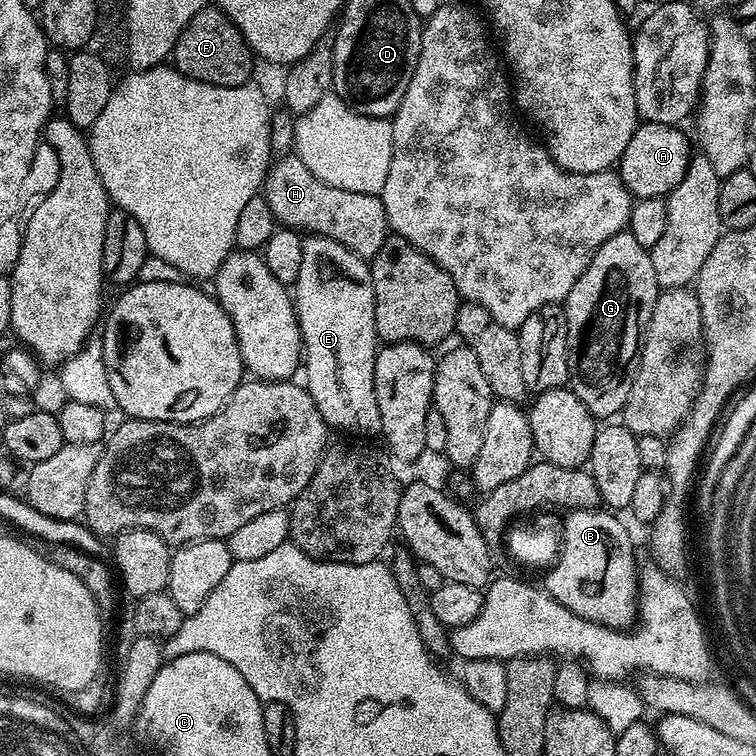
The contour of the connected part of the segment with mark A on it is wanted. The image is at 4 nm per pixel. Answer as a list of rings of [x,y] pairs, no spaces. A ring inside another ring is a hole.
[[[637,123],[630,142],[626,142],[626,150],[618,161],[618,174],[636,200],[646,198],[666,198],[682,182],[692,161],[694,148],[688,145],[684,137],[683,127],[675,124]]]

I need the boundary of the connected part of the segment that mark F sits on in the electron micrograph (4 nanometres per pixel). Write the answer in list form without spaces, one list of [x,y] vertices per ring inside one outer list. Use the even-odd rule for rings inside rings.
[[[206,6],[190,18],[170,60],[182,74],[214,86],[238,86],[252,80],[254,53],[242,38],[238,26],[234,26],[227,14],[215,6]]]

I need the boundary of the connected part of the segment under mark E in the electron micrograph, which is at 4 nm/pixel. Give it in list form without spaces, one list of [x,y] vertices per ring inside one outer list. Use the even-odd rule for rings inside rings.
[[[308,234],[303,237],[303,241],[302,271],[298,273],[294,285],[296,324],[300,328],[302,341],[303,379],[329,429],[341,428],[344,432],[357,432],[360,435],[357,437],[360,438],[372,438],[368,436],[380,432],[382,414],[378,414],[378,398],[374,394],[374,362],[378,351],[378,337],[369,261],[351,252],[345,244],[325,236]]]

